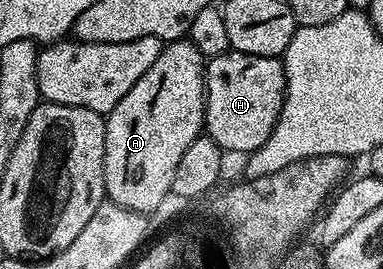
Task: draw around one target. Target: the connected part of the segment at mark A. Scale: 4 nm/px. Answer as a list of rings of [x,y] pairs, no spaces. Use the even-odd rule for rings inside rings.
[[[190,39],[166,42],[161,55],[157,55],[157,59],[153,59],[153,67],[149,67],[149,71],[145,71],[145,75],[141,75],[141,79],[137,79],[137,83],[133,83],[133,87],[129,87],[129,95],[125,95],[125,99],[121,99],[121,103],[117,103],[117,107],[113,107],[113,111],[106,114],[107,130],[105,131],[105,167],[103,168],[103,178],[105,179],[105,193],[110,201],[126,209],[132,209],[133,211],[147,215],[157,207],[157,203],[160,203],[165,195],[172,193],[173,174],[177,172],[177,162],[181,160],[181,155],[185,155],[185,150],[189,147],[189,143],[193,143],[193,139],[197,139],[204,132],[204,100],[205,59],[201,55],[201,51],[197,51],[197,47]]]

